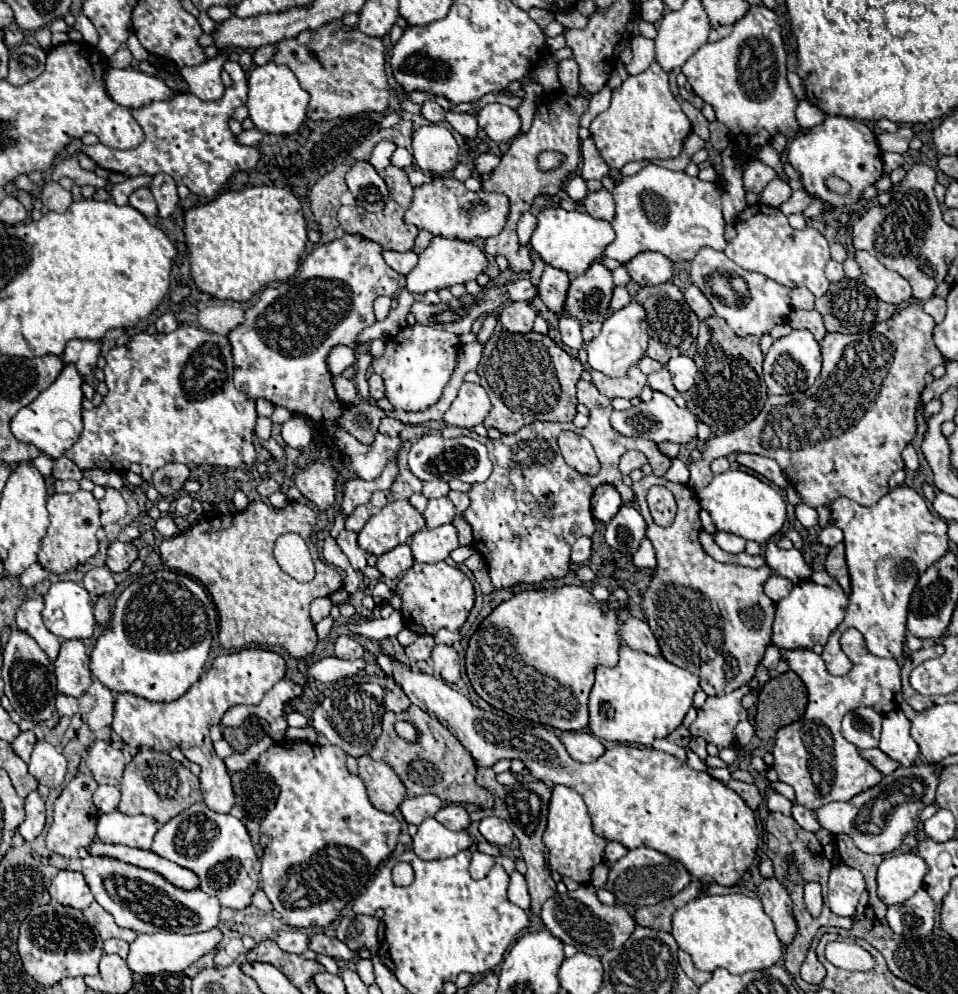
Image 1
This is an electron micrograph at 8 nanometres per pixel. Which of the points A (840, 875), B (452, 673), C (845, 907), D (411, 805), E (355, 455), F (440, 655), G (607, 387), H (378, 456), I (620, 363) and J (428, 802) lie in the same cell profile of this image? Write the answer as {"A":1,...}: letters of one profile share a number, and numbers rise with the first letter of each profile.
{"A":1,"B":2,"C":1,"D":3,"E":4,"F":2,"G":5,"H":4,"I":6,"J":3}

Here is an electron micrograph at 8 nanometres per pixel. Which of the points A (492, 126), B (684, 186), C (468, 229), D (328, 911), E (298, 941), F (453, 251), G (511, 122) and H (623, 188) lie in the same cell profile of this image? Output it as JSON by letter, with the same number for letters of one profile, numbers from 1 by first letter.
{"A":1,"B":2,"C":3,"D":4,"E":5,"F":6,"G":1,"H":2}

